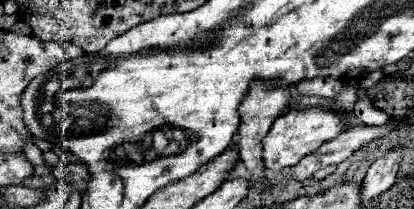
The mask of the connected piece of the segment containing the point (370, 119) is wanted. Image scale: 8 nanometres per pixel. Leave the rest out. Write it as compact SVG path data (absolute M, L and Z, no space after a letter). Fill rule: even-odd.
M362 88L358 90L358 100L356 100L356 106L354 106L354 114L358 116L360 122L364 122L368 126L384 126L384 124L390 124L388 120L392 118L388 112L376 108L372 104L372 100L368 100L368 96L364 94Z

